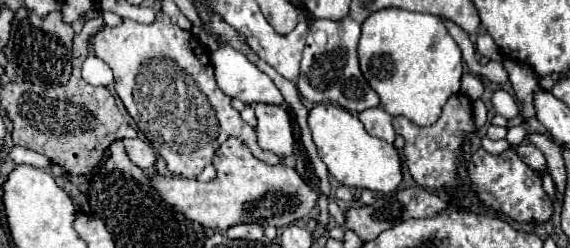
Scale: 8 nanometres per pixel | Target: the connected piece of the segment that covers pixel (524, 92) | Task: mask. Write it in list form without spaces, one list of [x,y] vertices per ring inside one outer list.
[[[503,60],[505,70],[509,72],[509,80],[513,84],[515,90],[515,98],[519,104],[523,104],[523,118],[531,118],[535,116],[533,110],[533,92],[539,90],[539,84],[535,80],[535,72],[531,70],[531,66],[515,62],[515,60]]]

